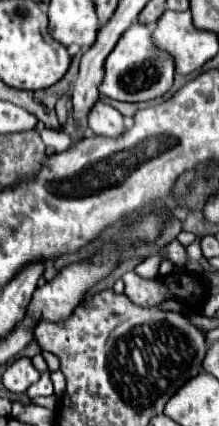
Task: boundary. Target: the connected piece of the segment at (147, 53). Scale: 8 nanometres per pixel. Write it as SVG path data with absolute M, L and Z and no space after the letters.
M133 23L117 41L115 49L105 61L105 79L99 87L101 95L119 101L151 101L167 93L173 85L175 65L173 57L163 49L157 49L151 39L151 29L141 23Z

